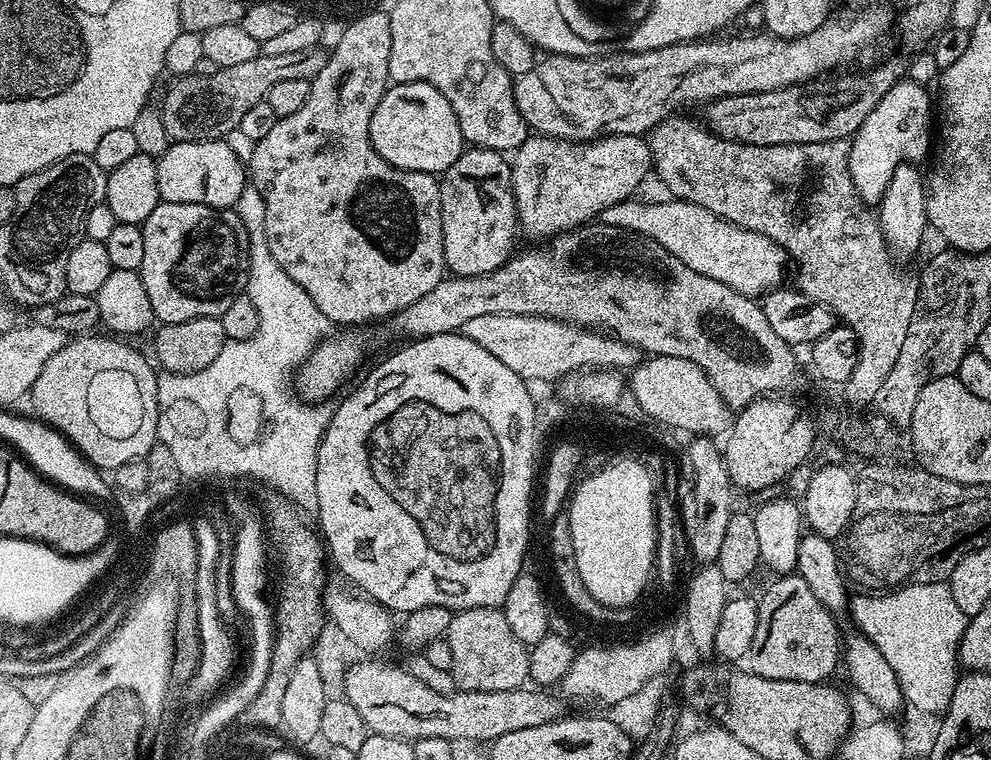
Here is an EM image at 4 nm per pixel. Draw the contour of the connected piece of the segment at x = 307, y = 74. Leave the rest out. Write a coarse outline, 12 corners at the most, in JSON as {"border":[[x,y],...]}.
{"border":[[317,46],[182,76],[159,109],[166,134],[223,140],[277,82],[311,81]]}

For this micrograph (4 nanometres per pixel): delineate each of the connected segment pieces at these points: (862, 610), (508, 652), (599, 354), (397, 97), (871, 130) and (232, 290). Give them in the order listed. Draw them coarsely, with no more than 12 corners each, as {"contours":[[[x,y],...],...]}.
{"contours":[[[946,582],[856,595],[905,701],[948,712],[968,617]],[[500,608],[453,615],[451,677],[466,692],[525,687],[529,645]],[[551,316],[462,329],[525,382],[631,370],[642,352]],[[392,84],[370,118],[374,150],[442,174],[466,147],[446,98]],[[901,78],[850,137],[857,197],[875,205],[932,144],[932,100]],[[161,202],[140,277],[160,324],[220,316],[248,283],[231,208]]]}

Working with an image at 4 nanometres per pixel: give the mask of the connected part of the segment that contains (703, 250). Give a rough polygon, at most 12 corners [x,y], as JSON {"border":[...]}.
{"border":[[629,198],[601,224],[658,242],[698,274],[760,298],[784,248],[685,200]]}

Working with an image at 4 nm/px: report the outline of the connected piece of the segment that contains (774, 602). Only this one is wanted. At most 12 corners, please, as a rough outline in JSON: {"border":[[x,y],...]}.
{"border":[[799,574],[758,600],[755,676],[823,684],[842,635]]}

